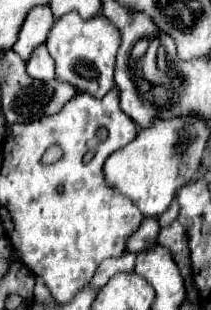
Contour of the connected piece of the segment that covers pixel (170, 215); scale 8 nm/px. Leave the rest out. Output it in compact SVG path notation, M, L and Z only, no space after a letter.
M174 198L169 209L158 218L159 225L160 226L170 225L177 218L179 210L180 205Z

